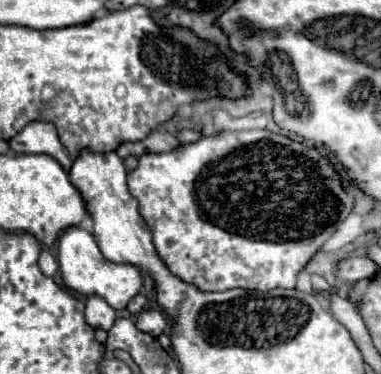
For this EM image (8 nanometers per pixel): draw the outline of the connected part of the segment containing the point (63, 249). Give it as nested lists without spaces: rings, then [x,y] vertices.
[[[79,226],[67,228],[63,232],[63,236],[59,238],[57,260],[59,260],[59,270],[63,274],[63,284],[69,290],[79,292],[83,296],[101,296],[115,310],[123,310],[127,306],[127,302],[139,292],[139,288],[143,284],[139,268],[105,260],[95,238],[93,238],[93,234],[79,228]]]

